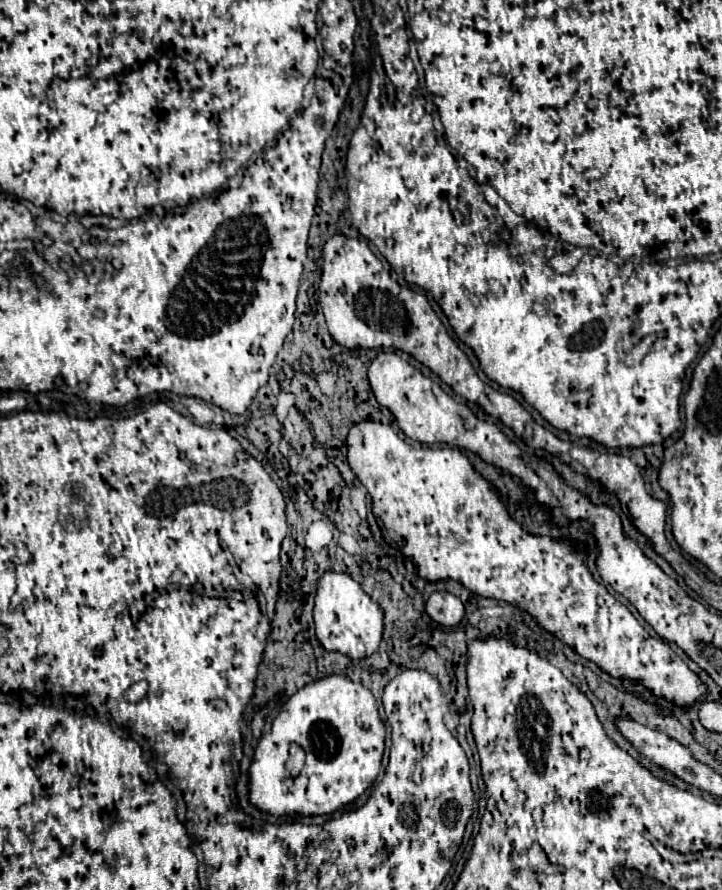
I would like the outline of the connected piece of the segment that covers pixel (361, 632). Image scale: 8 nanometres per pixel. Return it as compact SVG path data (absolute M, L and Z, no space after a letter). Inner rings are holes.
M325 572L321 576L315 594L313 618L315 636L327 652L341 652L351 660L361 660L371 656L381 642L383 612L349 574Z

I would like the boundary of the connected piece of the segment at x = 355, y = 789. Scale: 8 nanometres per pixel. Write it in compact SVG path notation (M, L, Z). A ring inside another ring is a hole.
M327 676L315 680L303 686L285 702L285 706L273 720L271 730L259 738L253 762L249 766L249 802L261 812L273 816L331 814L337 808L353 802L374 784L375 776L381 768L384 750L385 724L379 718L373 694L363 684L355 684L345 676ZM291 744L299 744L307 754L307 762L297 776L291 776L291 772L287 770L287 756Z

